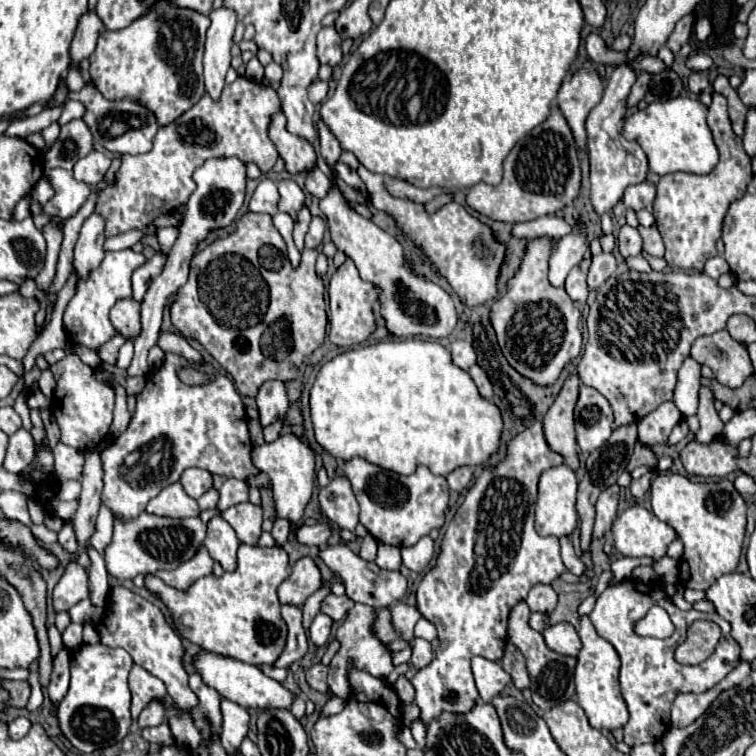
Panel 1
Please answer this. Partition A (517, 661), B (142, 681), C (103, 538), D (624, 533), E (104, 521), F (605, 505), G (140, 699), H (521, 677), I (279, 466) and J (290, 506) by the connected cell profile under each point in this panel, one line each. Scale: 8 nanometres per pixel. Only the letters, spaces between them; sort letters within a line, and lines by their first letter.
A H
B G
C E
D
F
I J

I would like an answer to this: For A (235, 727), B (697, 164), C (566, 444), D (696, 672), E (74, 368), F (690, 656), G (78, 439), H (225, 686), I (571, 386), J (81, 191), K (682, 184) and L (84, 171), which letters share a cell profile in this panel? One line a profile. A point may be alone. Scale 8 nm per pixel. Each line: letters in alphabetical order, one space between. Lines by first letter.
A
B
C I
D
E G
F
H
J
K
L

